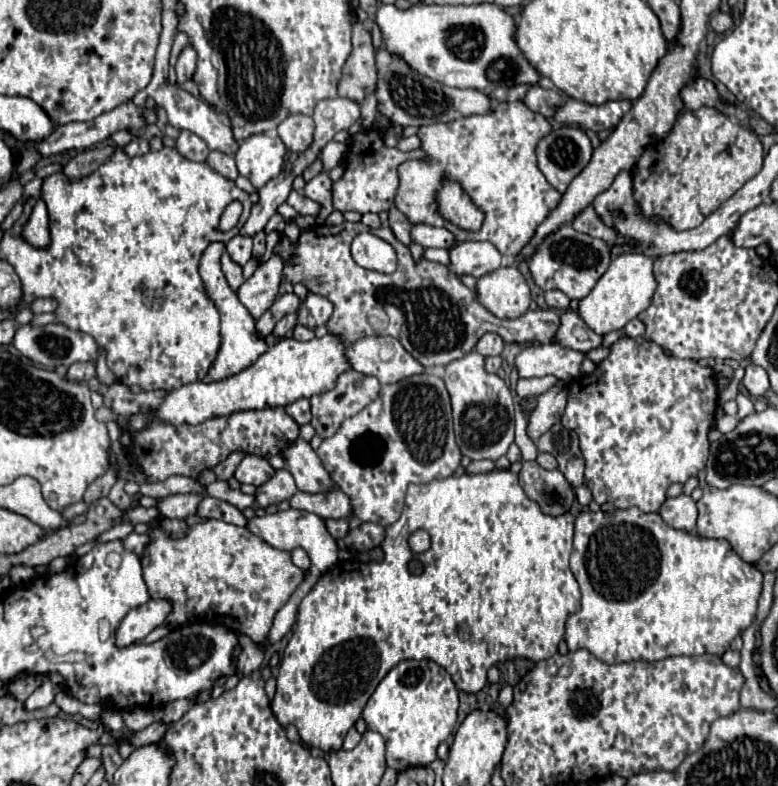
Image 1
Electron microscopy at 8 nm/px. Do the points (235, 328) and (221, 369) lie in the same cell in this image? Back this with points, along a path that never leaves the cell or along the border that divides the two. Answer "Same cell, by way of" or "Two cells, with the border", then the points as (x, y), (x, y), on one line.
Same cell, by way of (226, 347)

